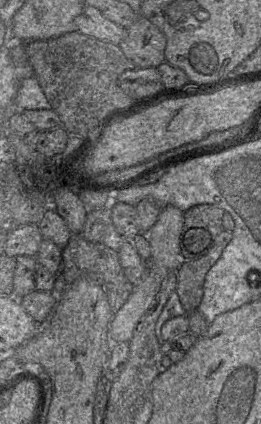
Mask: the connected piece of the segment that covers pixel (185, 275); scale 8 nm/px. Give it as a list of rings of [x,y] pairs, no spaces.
[[[223,230],[208,253],[198,259],[184,261],[177,269],[176,292],[187,314],[200,305],[206,274],[219,259],[231,239],[232,231]]]

